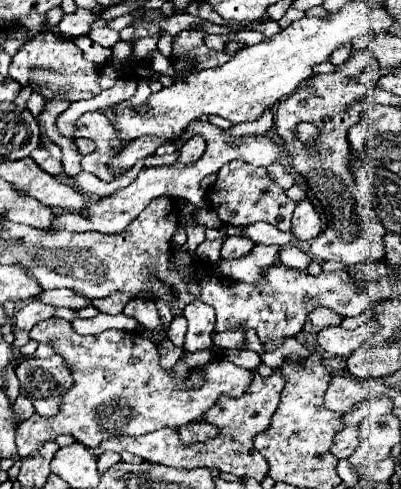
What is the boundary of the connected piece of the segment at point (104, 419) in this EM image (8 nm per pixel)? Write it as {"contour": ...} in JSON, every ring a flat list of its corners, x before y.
{"contour":[[47,318,33,326,31,338,51,344,55,352,65,358,75,384,63,396,61,412,57,416,38,417,35,413,23,421,17,436,17,450,21,456,41,450,45,442,55,440,59,434,69,434,81,444,97,448,113,436,143,436,165,426,179,428,199,420,199,416,207,412,221,394,241,396,251,382,247,370,227,360,215,360,193,368,203,378,199,388,191,386,193,370,189,370,181,382,175,382,173,370,161,366,155,342,141,332,105,330,95,336,81,336,75,332,71,322,63,318]]}

